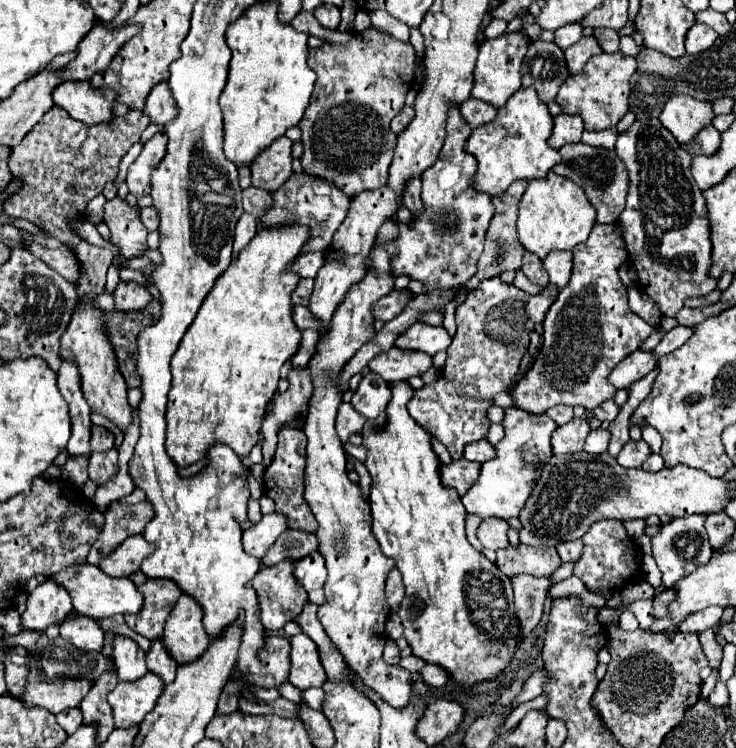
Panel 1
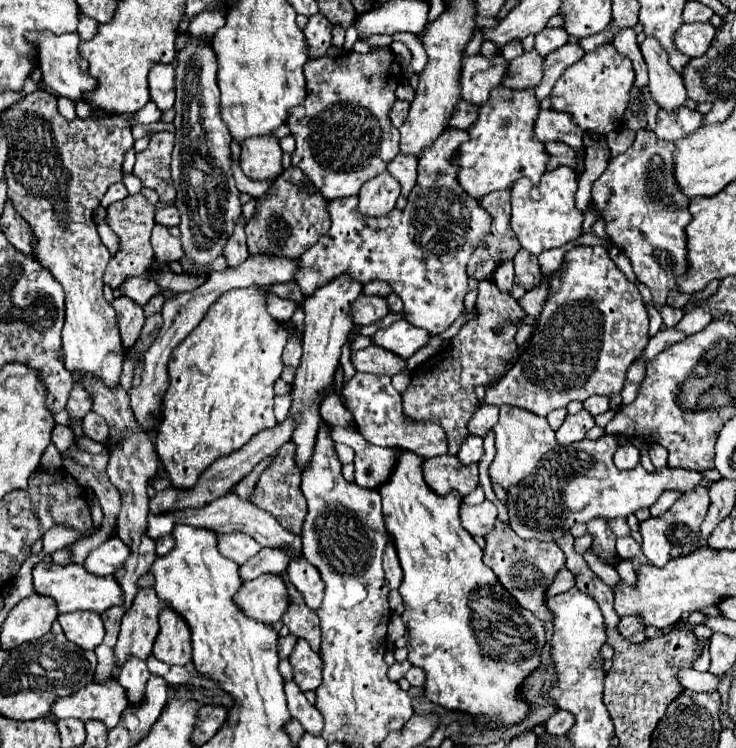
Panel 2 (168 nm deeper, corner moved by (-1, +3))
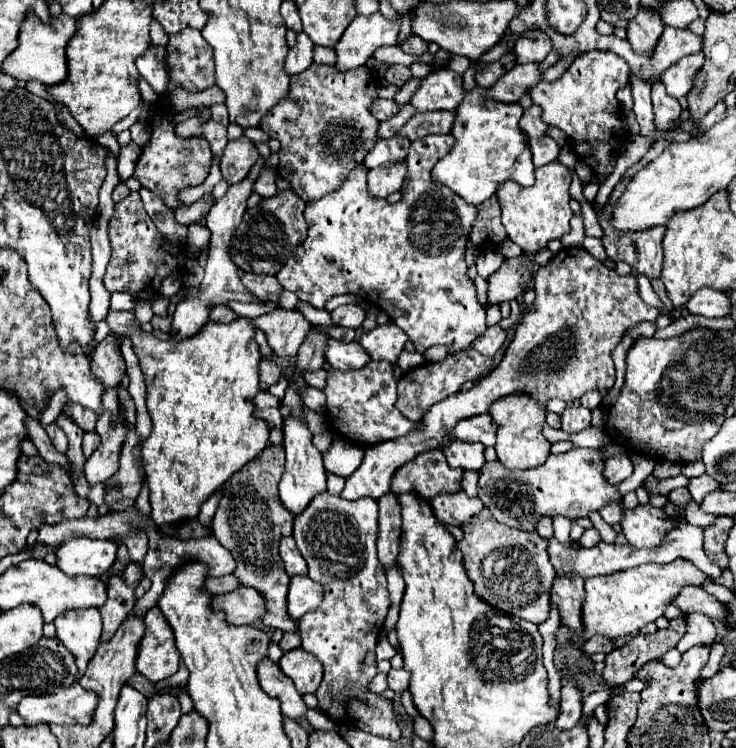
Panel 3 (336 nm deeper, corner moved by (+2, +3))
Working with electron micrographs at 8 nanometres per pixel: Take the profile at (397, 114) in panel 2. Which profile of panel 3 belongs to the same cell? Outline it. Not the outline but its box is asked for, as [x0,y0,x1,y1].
[371,98,399,122]

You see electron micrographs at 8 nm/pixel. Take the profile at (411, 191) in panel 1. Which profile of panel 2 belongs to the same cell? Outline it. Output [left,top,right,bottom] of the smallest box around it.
[388,154,416,196]

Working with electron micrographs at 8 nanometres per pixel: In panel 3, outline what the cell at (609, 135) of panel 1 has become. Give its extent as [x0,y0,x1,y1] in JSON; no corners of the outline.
[561,214,585,246]

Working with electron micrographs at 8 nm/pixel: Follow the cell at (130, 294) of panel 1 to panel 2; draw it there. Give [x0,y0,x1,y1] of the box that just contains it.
[112,296,144,354]

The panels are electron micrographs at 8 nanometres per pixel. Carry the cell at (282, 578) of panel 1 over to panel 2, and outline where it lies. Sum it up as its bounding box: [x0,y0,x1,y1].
[234,574,288,624]

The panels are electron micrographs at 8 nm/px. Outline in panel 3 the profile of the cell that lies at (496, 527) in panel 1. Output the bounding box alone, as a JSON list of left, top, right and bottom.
[431,492,483,526]

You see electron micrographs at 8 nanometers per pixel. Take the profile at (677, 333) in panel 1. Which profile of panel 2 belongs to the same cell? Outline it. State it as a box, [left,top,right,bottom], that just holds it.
[678,304,712,334]

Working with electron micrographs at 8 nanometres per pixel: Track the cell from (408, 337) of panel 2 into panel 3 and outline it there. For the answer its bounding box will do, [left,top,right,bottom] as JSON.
[359,322,409,364]

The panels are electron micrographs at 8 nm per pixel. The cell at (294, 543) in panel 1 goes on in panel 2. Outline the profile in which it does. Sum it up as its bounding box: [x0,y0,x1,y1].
[240,548,288,582]

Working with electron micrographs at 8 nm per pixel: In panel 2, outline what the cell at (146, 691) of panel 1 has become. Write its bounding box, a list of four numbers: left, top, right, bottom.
[52,680,128,730]

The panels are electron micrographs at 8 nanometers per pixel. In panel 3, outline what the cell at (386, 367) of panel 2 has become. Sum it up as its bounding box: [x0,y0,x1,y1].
[325,340,371,370]

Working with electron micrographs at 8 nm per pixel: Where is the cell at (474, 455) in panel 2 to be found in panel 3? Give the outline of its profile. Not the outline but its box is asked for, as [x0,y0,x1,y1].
[443,442,483,470]

